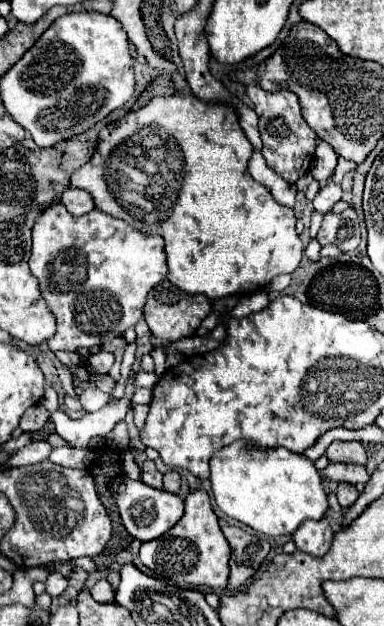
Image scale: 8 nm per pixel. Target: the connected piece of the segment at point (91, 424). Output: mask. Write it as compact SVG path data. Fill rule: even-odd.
M117 400L115 404L109 404L93 414L85 414L79 420L69 418L65 412L57 410L51 414L51 420L55 422L57 434L65 438L75 448L85 448L87 442L95 436L107 436L109 430L125 418L127 410L131 408L131 400Z

